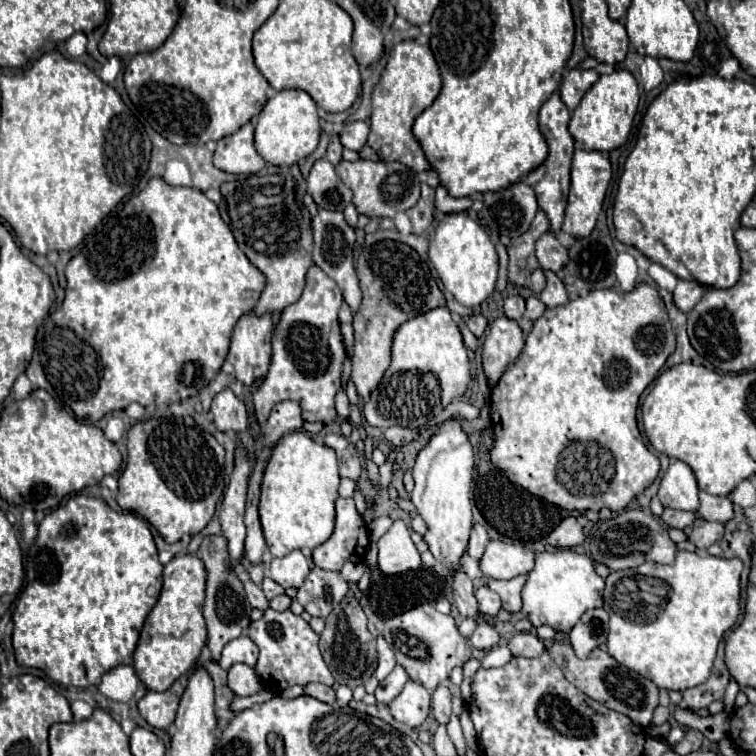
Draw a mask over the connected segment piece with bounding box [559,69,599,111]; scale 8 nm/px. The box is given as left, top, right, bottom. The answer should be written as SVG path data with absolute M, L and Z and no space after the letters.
M571 69L565 75L565 79L563 79L561 87L559 87L559 97L567 105L569 111L573 111L579 105L581 97L585 95L585 91L597 79L599 79L599 73L595 69L589 69L589 71L585 71L585 69Z

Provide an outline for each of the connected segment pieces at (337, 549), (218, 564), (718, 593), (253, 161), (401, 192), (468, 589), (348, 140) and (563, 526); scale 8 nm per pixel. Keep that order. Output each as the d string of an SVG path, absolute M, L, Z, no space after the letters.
M339 497L335 509L337 523L333 535L313 551L313 563L325 571L341 571L347 561L361 563L369 547L369 531L355 509L355 501Z
M207 535L201 541L199 547L201 561L205 563L207 569L207 591L205 591L205 603L203 603L203 617L207 621L207 647L213 653L213 659L217 661L221 657L221 649L247 633L249 629L249 601L245 597L245 589L239 581L239 577L233 571L233 563L227 551L227 541L223 535Z
M677 551L675 561L671 565L661 565L655 561L647 561L637 569L613 571L605 579L605 611L609 613L609 637L607 649L609 655L615 657L627 669L649 677L657 687L667 691L685 691L689 687L697 687L707 681L713 659L717 653L717 645L727 629L731 629L739 617L739 575L743 563L741 559L725 559L725 557L701 557L689 551Z
M247 123L237 133L217 141L213 165L235 175L259 173L265 167L265 161L253 147L253 123Z
M359 159L355 163L341 161L335 167L337 175L349 189L353 191L353 205L359 213L367 217L395 217L399 211L411 209L419 199L419 177L413 169L401 163L385 163L385 161L365 161Z
M461 567L451 571L451 581L453 581L453 591L455 591L455 605L459 609L459 613L463 617L475 615L477 609L477 601L473 595L473 583L471 579L465 575L465 571Z
M365 121L347 123L341 133L341 145L351 151L361 151L363 145L367 143L367 135L369 135L369 125Z
M565 517L553 531L551 535L547 537L547 543L553 545L553 547L575 547L575 545L581 545L585 539L583 535L583 529L581 525L577 523L575 517Z

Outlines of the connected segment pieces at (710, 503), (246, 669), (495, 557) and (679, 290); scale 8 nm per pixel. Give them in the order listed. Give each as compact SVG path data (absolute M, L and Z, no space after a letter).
M699 491L699 509L697 513L705 521L719 521L727 523L733 517L733 503L727 497L709 495L705 491Z
M237 663L229 669L227 685L239 697L249 697L249 695L255 695L261 691L261 683L259 683L259 677L255 675L253 667L243 665L243 663Z
M491 539L479 561L479 567L487 579L513 579L527 575L533 569L535 553L523 543L505 543Z
M681 279L677 283L675 291L673 291L673 299L675 299L675 305L683 313L687 313L687 311L693 309L693 305L697 305L697 301L701 301L703 293L705 293L705 287L701 283L697 283L697 281L683 281Z

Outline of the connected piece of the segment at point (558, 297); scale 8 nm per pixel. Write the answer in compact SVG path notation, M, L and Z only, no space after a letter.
M545 271L545 275L547 275L547 287L539 295L539 299L545 303L547 309L565 305L569 299L567 299L567 291L565 291L563 281L553 271Z

